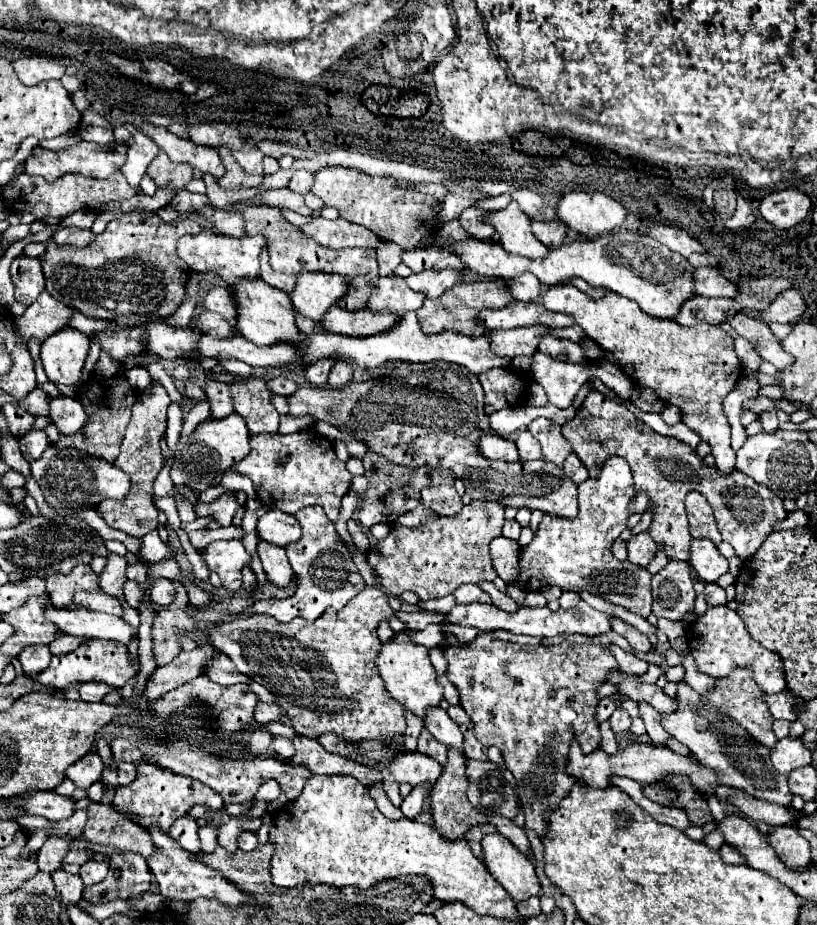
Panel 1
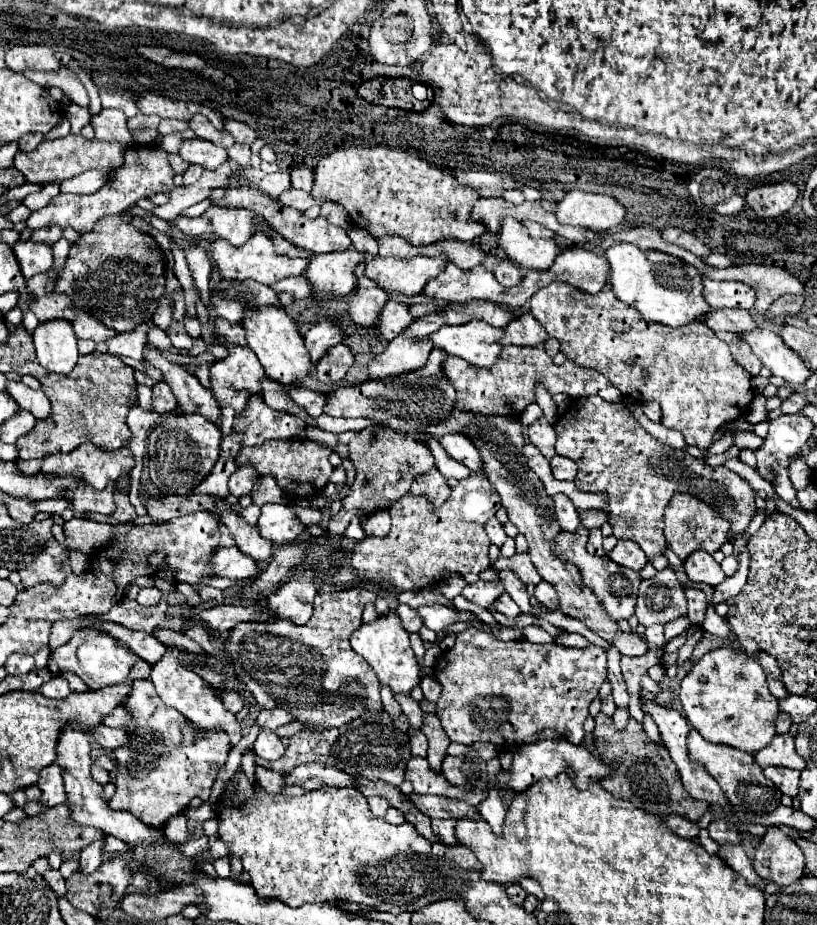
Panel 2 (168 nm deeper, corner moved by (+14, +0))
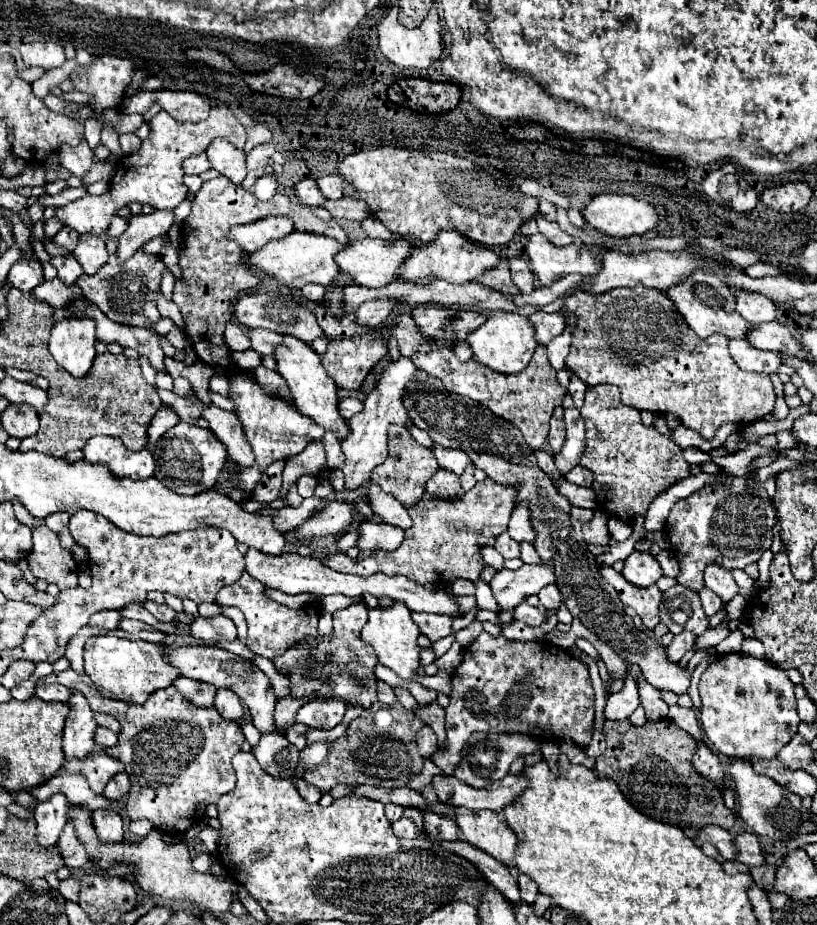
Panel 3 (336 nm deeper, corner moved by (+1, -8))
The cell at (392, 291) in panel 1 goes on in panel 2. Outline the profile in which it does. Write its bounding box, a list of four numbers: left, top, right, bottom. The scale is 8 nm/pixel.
[364,256,446,298]

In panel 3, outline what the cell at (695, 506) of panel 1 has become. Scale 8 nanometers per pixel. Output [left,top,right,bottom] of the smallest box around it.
[663,462,775,592]

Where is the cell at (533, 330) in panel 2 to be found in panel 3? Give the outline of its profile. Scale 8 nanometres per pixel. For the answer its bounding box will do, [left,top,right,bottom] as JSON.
[529,312,567,344]

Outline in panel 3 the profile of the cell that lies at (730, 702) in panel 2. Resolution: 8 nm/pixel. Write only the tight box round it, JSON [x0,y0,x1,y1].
[699,654,801,760]

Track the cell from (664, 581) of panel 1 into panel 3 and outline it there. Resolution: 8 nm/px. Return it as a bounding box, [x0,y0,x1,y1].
[661,584,709,636]

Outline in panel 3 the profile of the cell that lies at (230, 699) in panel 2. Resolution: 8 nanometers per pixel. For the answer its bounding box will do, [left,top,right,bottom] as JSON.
[215,690,243,722]

